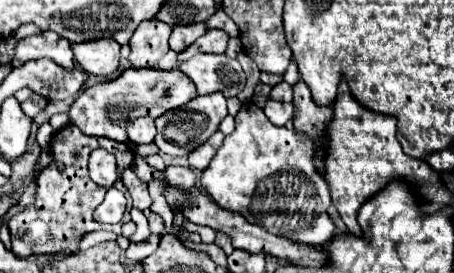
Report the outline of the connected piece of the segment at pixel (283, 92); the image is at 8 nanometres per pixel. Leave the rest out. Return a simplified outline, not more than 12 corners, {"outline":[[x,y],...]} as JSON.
{"outline":[[286,81],[272,87],[270,97],[292,103],[292,87]]}

